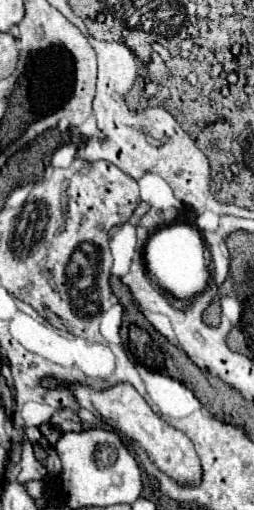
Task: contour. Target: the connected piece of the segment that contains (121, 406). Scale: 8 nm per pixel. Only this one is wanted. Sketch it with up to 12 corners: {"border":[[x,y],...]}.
{"border":[[43,377],[121,435],[175,481],[197,485],[191,439],[129,383],[93,389]]}

